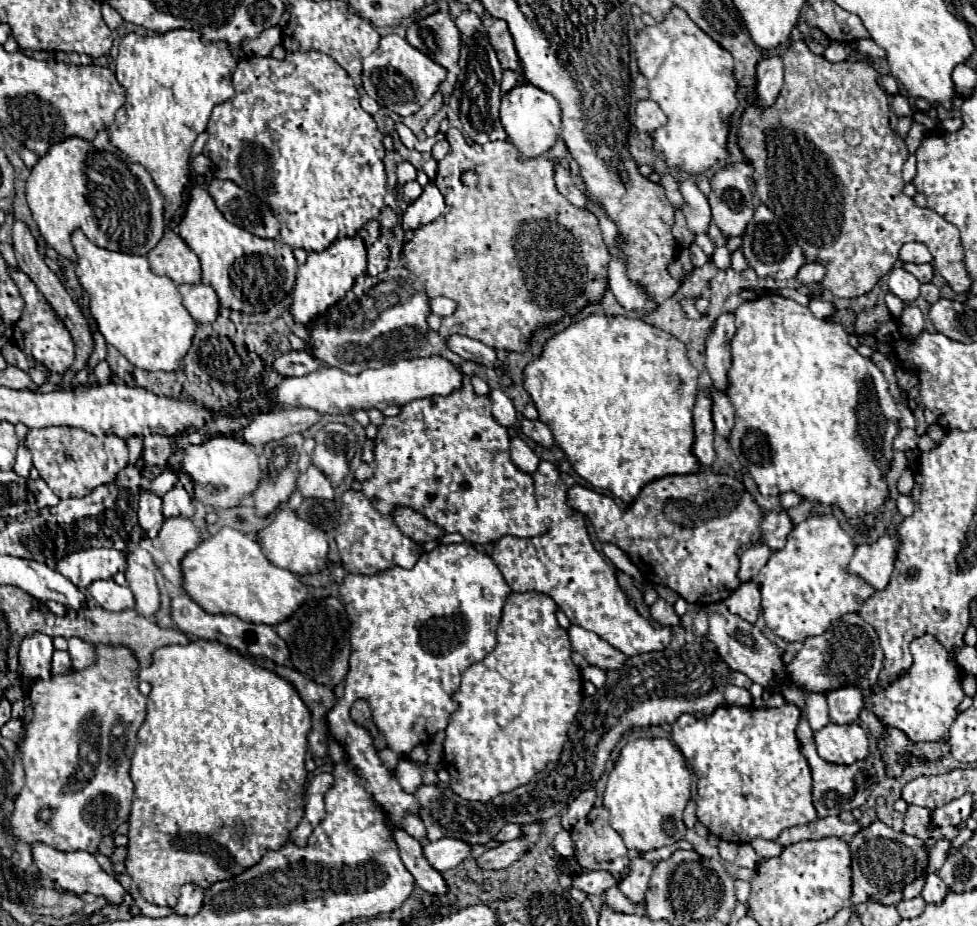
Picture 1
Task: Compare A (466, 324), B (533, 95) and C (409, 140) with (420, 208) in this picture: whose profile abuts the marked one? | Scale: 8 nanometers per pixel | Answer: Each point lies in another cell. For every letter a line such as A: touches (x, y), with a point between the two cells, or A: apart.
A: touches (441, 214)
B: apart
C: apart

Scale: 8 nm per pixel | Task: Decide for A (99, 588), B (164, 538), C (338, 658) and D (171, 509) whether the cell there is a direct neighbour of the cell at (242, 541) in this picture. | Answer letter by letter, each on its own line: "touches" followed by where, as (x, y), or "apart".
A: apart
B: touches (182, 559)
C: touches (293, 612)
D: apart

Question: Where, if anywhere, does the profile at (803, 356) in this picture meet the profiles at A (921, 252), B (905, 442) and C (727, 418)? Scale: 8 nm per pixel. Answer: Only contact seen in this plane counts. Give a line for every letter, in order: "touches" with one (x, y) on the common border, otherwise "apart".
A: apart
B: touches (894, 439)
C: touches (734, 411)

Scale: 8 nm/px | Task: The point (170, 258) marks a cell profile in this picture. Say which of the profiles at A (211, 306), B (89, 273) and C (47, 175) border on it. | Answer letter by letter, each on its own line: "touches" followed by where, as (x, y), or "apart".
A: touches (189, 283)
B: touches (160, 274)
C: touches (157, 242)

